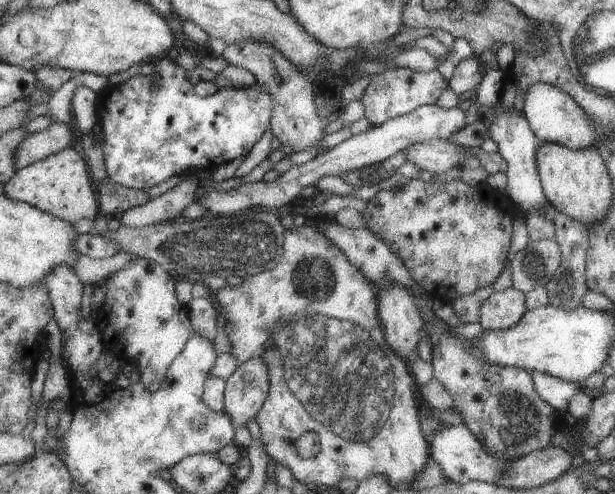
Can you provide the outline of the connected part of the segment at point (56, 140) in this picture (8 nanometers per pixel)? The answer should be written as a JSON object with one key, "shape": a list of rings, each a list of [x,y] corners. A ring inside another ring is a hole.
{"shape":[[[52,122],[45,130],[29,134],[16,154],[16,167],[25,168],[73,146],[76,127]]]}

